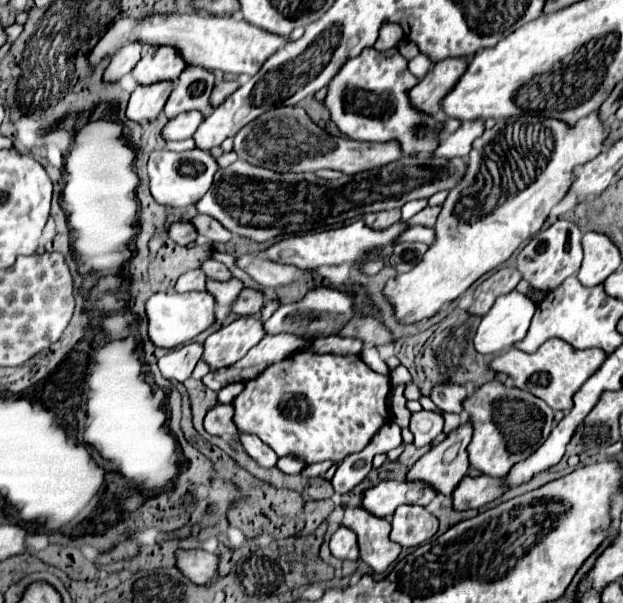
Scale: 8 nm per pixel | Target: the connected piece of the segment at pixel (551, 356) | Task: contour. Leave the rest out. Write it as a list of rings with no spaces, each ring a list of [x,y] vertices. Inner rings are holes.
[[[563,339],[545,341],[535,353],[525,353],[521,349],[509,349],[491,361],[493,371],[509,373],[515,379],[515,387],[521,387],[539,399],[545,399],[551,409],[571,411],[573,395],[579,387],[603,365],[607,353],[603,349],[575,349]]]

